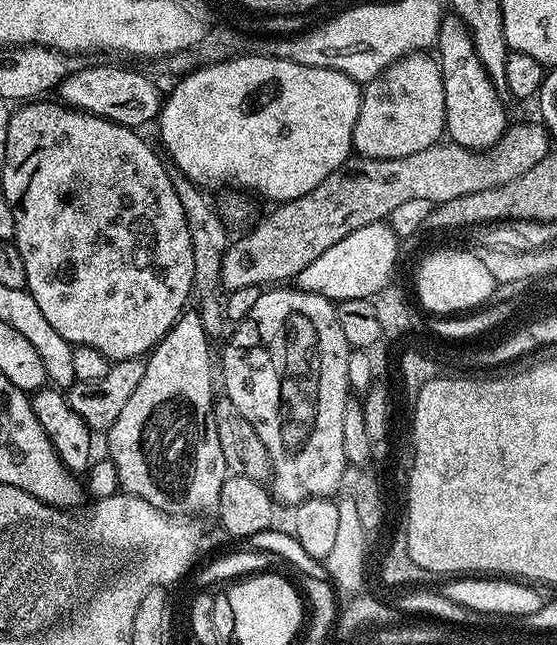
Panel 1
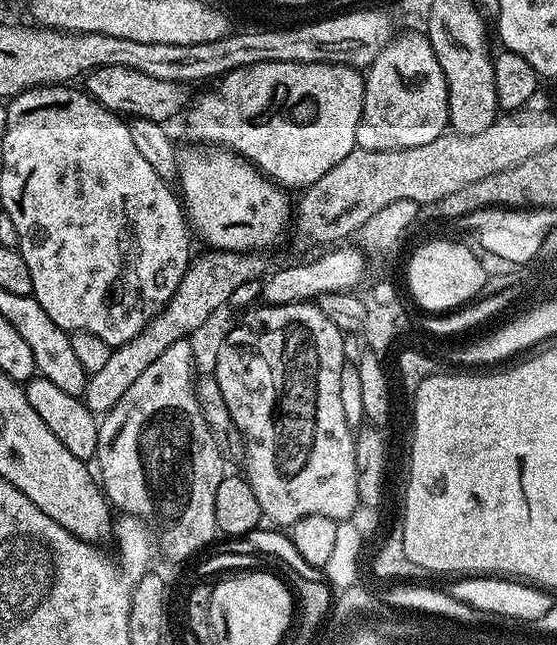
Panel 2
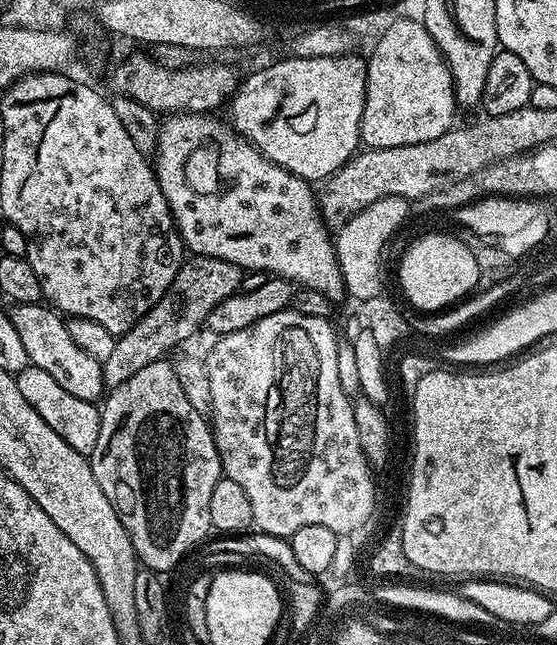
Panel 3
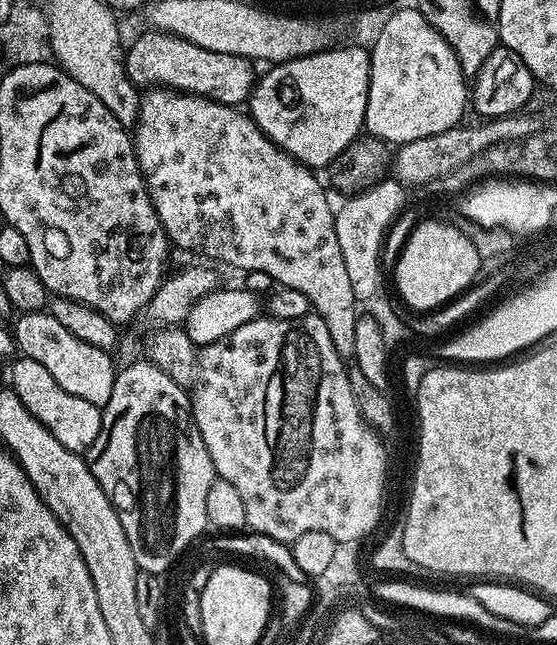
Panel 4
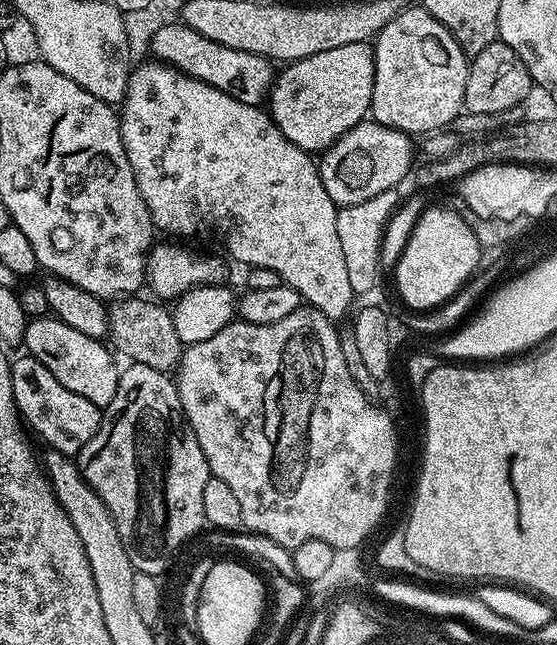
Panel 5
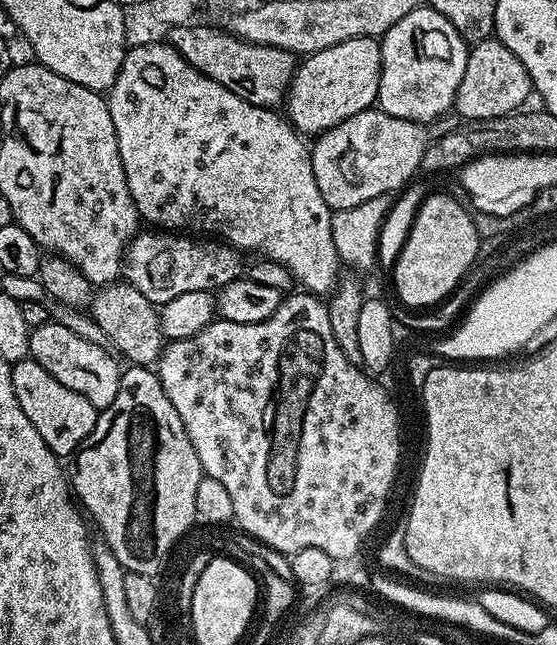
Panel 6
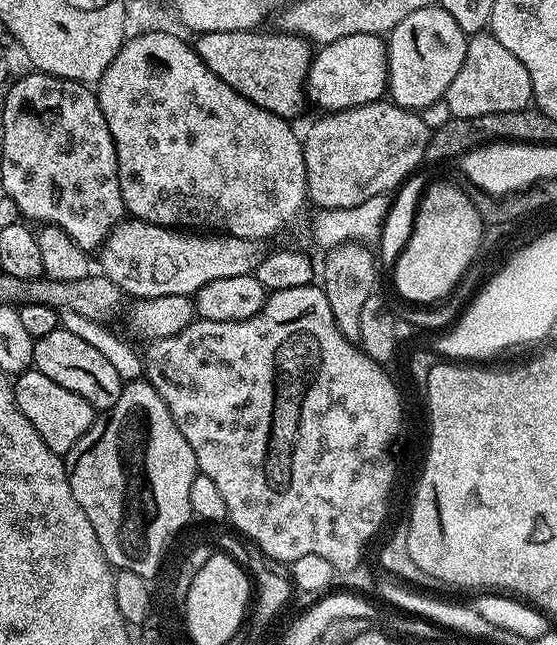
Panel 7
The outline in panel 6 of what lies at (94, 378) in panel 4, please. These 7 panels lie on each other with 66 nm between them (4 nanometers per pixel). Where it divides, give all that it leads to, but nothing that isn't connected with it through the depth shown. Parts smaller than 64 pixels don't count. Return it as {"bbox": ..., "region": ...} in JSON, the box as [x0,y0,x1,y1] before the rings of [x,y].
{"bbox":[28,322,122,410],"region":[[[49,322],[31,329],[28,355],[40,363],[42,370],[50,370],[50,374],[54,374],[62,386],[70,386],[70,390],[82,394],[82,398],[86,398],[86,402],[98,410],[108,408],[118,394],[122,368],[116,365],[117,357],[107,347],[80,338],[65,326]]]}

